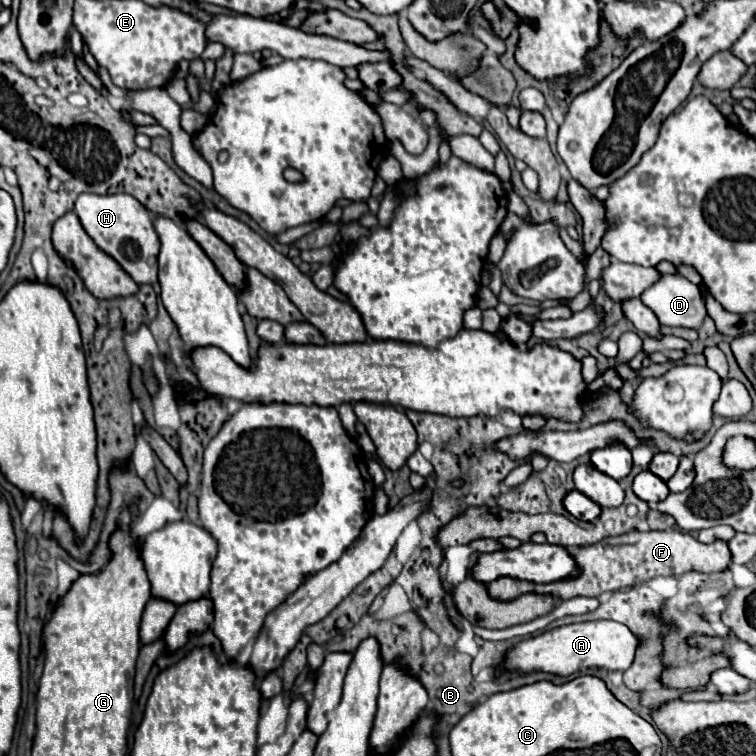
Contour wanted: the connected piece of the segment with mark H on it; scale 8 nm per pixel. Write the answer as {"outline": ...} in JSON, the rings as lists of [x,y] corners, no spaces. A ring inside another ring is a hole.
{"outline":[[[126,192],[118,194],[80,194],[76,200],[76,214],[100,250],[110,254],[138,284],[158,282],[158,234],[152,226],[150,212]]]}

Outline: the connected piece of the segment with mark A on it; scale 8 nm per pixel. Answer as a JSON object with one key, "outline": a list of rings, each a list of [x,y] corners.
{"outline":[[[596,620],[596,622],[580,622],[560,626],[528,640],[516,644],[504,660],[504,670],[518,670],[518,672],[554,672],[554,674],[574,674],[580,668],[606,668],[606,670],[628,670],[634,662],[636,648],[640,646],[638,636],[620,622],[614,620]]]}

